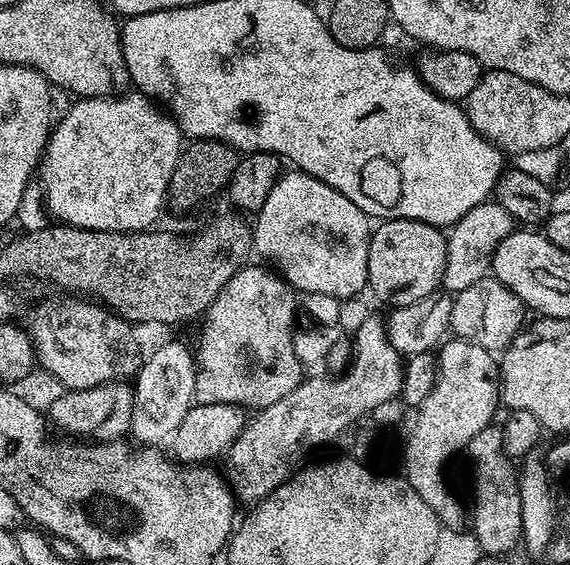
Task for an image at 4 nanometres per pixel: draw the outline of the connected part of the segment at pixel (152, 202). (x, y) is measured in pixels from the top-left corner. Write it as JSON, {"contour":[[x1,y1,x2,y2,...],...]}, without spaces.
{"contour":[[128,90,118,96,89,96,86,98,79,98,74,101,75,105,64,114,63,117,58,117,57,123,52,127,50,136,47,137,47,148,43,151,42,161,37,169,37,180,41,185,41,195,43,197,43,203,47,209,48,217,54,218,55,216,60,225,71,224,75,228,84,228,85,230,97,230,98,232,145,232,156,227,155,224,159,220,159,215,163,212,163,207,166,209,169,204,169,193,171,190,171,179,175,173,175,167,179,165,179,158,183,155,183,149,185,147,185,137,183,131,179,129,179,125,171,119,170,115,156,101,152,100,151,97,143,95,142,92,138,90]]}

